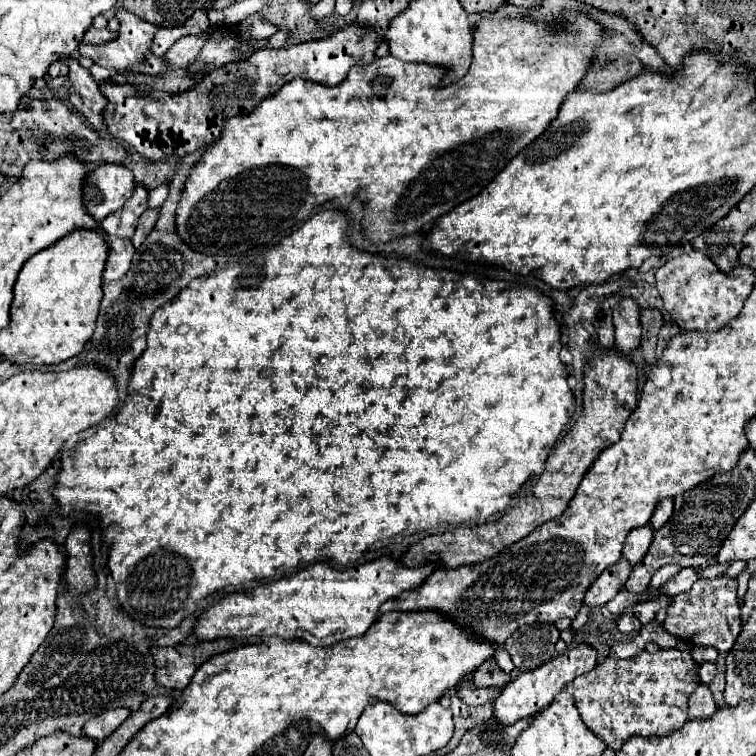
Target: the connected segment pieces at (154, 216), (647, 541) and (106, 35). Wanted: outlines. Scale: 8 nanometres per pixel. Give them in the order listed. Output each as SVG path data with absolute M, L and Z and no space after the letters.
M147 209L147 211L141 215L139 225L137 225L137 231L135 231L133 239L131 239L131 243L133 243L135 247L139 247L139 245L145 241L145 237L149 235L149 231L155 227L157 219L159 219L159 209Z
M649 525L631 531L631 535L627 535L627 539L625 539L623 559L627 559L631 563L631 567L637 565L645 557L647 549L651 545L651 539L653 539L653 531Z
M104 28L103 31L99 31L99 29L89 29L87 33L85 33L85 37L83 37L83 41L85 43L105 43L105 41L111 41L117 37L118 32L109 31L107 28Z

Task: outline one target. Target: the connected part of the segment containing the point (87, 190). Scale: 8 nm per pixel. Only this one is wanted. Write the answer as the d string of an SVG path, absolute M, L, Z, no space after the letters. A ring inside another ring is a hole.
M97 165L83 181L83 203L95 221L103 221L109 213L119 211L133 195L133 171L125 165Z

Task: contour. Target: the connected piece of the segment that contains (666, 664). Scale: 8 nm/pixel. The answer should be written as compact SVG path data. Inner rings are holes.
M661 649L655 655L643 651L629 659L615 655L605 657L595 665L593 671L575 677L565 691L575 699L575 707L583 717L585 725L601 737L611 749L619 749L631 735L669 735L687 721L687 701L691 691L699 685L699 665L693 661L689 651Z

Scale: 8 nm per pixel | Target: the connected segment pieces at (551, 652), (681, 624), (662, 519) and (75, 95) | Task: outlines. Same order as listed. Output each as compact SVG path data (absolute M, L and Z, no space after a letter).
M533 623L515 631L503 647L509 651L515 667L527 671L555 657L557 639L559 631L553 623Z
M725 575L713 579L699 579L687 593L673 597L673 603L663 621L667 633L677 635L691 645L713 645L719 651L729 651L739 635L739 603L737 603L737 579Z
M663 499L663 501L659 503L659 507L655 509L649 525L651 525L653 529L663 527L663 523L667 523L667 519L671 517L671 511L673 511L673 499Z
M65 57L61 59L65 61L65 65L69 67L69 101L71 105L81 111L97 129L105 129L103 125L103 117L101 111L107 105L107 99L101 95L99 91L99 83L91 77L89 69L81 67L77 63L77 59L73 57Z

